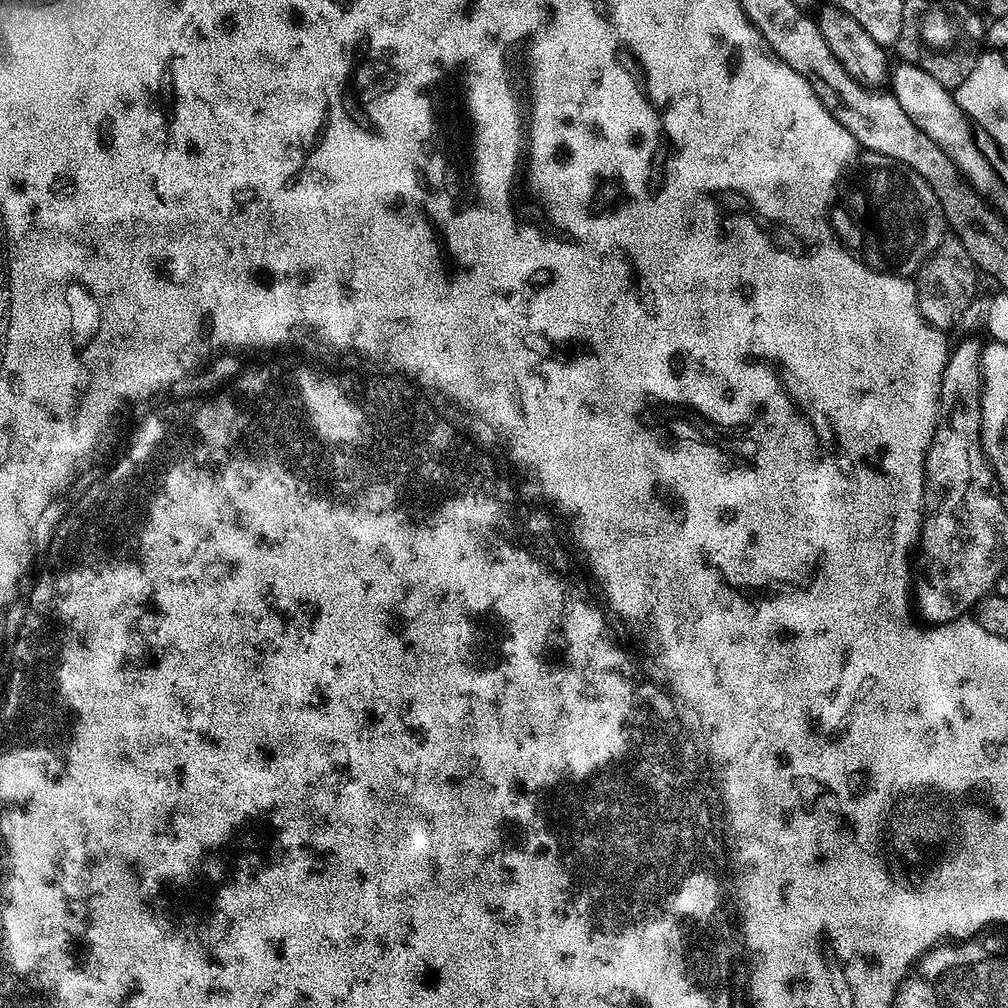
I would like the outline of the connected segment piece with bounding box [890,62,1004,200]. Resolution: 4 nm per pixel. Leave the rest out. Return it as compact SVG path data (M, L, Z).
M903 62L897 63L897 65L890 76L890 84L892 80L890 92L895 96L898 106L902 106L902 110L906 110L906 114L912 119L914 126L918 126L918 130L922 130L922 134L926 134L926 138L933 140L947 154L960 175L981 197L993 196L996 200L1002 199L1004 184L996 177L996 168L992 165L996 152L992 148L984 149L972 137L973 121L960 109L957 97L949 89L934 82L934 78L930 78L930 74L926 74L921 68Z

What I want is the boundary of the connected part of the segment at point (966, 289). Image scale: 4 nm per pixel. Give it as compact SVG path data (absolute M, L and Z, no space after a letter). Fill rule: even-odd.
M954 234L945 235L940 241L939 246L928 255L927 262L920 267L919 272L914 277L916 286L916 301L918 302L918 310L922 314L922 318L928 324L932 324L941 330L949 330L963 317L965 309L972 303L972 291L976 288L977 269L972 263L972 259L966 254L966 246L962 246L962 242Z

